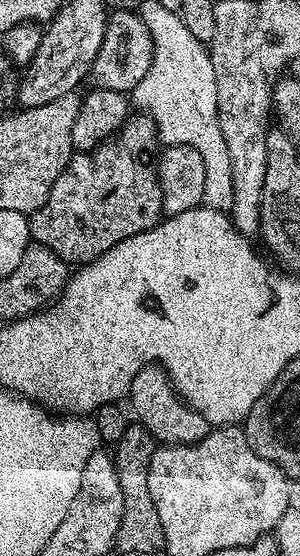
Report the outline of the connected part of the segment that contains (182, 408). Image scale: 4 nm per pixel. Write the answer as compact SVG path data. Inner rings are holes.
M159 364L144 366L128 385L127 401L132 401L135 421L150 431L157 443L165 446L181 446L202 440L208 435L210 423L206 416L189 406L176 392L175 386L168 381L168 373Z

